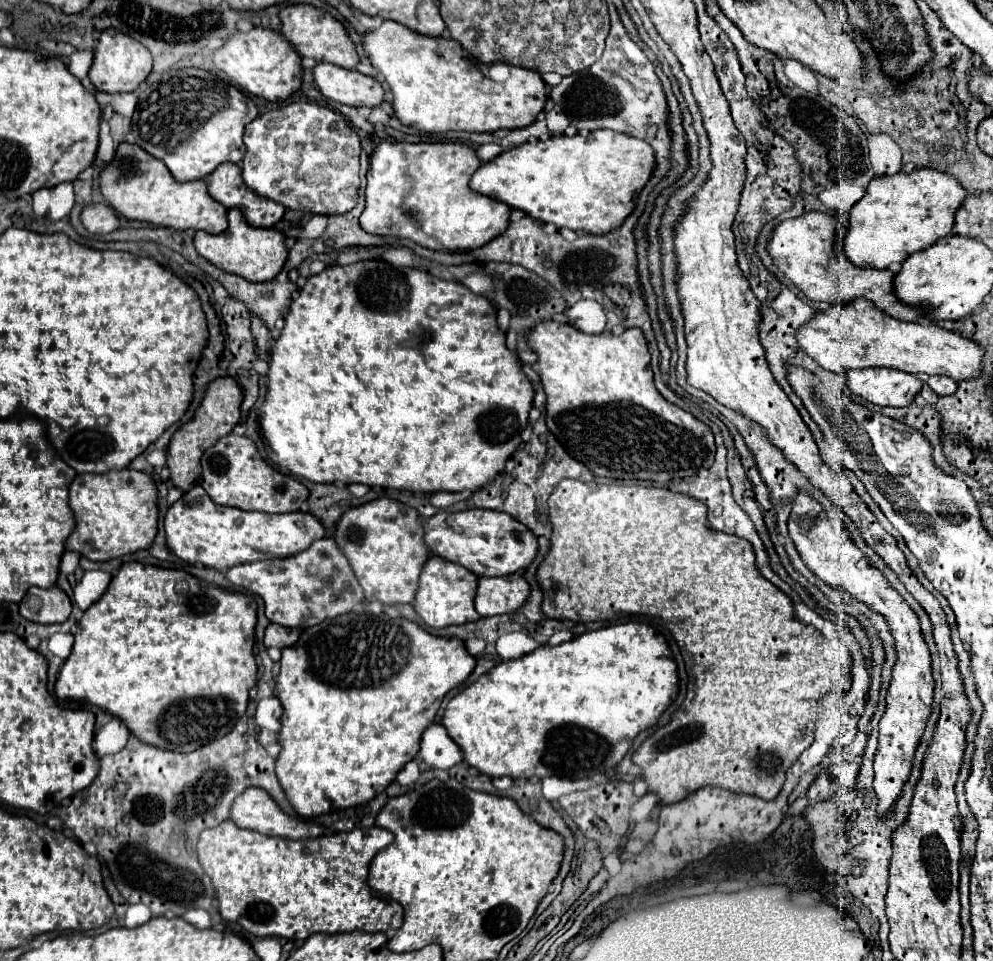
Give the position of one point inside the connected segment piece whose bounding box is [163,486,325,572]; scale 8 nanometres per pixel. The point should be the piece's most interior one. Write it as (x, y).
(198, 531)

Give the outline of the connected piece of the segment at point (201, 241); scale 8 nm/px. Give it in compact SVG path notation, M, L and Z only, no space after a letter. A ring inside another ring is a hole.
M231 208L227 214L229 220L229 228L223 234L207 234L207 232L195 232L193 244L199 256L203 256L205 260L209 260L213 266L217 266L219 270L227 272L227 274L235 274L241 276L249 282L265 282L275 278L285 260L287 260L287 248L285 248L285 236L279 230L273 228L253 228L245 222L245 218L241 216L239 208Z

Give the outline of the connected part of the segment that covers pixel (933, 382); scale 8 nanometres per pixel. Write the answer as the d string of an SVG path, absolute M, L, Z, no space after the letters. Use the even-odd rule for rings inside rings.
M931 376L927 384L939 394L939 396L949 396L957 390L957 380L951 380L949 376Z

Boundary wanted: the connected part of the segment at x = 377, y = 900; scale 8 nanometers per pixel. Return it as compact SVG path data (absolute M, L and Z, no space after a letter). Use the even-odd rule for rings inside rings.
M231 820L201 832L197 842L199 864L211 878L217 894L219 912L225 922L239 924L259 938L289 938L307 940L311 934L341 934L341 932L393 932L401 926L403 908L395 900L385 900L373 894L367 886L367 870L373 856L393 842L393 834L379 826L355 828L351 832L323 834L309 840L269 838L265 834L237 828Z

